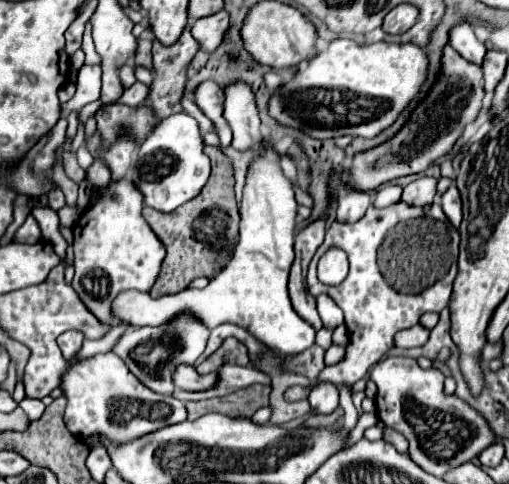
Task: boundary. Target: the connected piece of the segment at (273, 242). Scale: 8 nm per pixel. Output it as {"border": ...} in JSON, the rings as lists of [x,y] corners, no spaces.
{"border":[[[260,155],[248,171],[240,213],[240,241],[228,265],[214,279],[210,279],[204,289],[184,289],[158,299],[152,299],[148,293],[140,291],[124,291],[112,305],[114,313],[136,327],[156,327],[182,311],[190,311],[194,317],[202,319],[208,329],[214,329],[222,323],[236,323],[284,355],[300,353],[312,347],[316,331],[304,319],[296,317],[288,297],[288,273],[294,261],[292,245],[296,207],[298,203],[292,181],[282,173],[280,163]]]}

